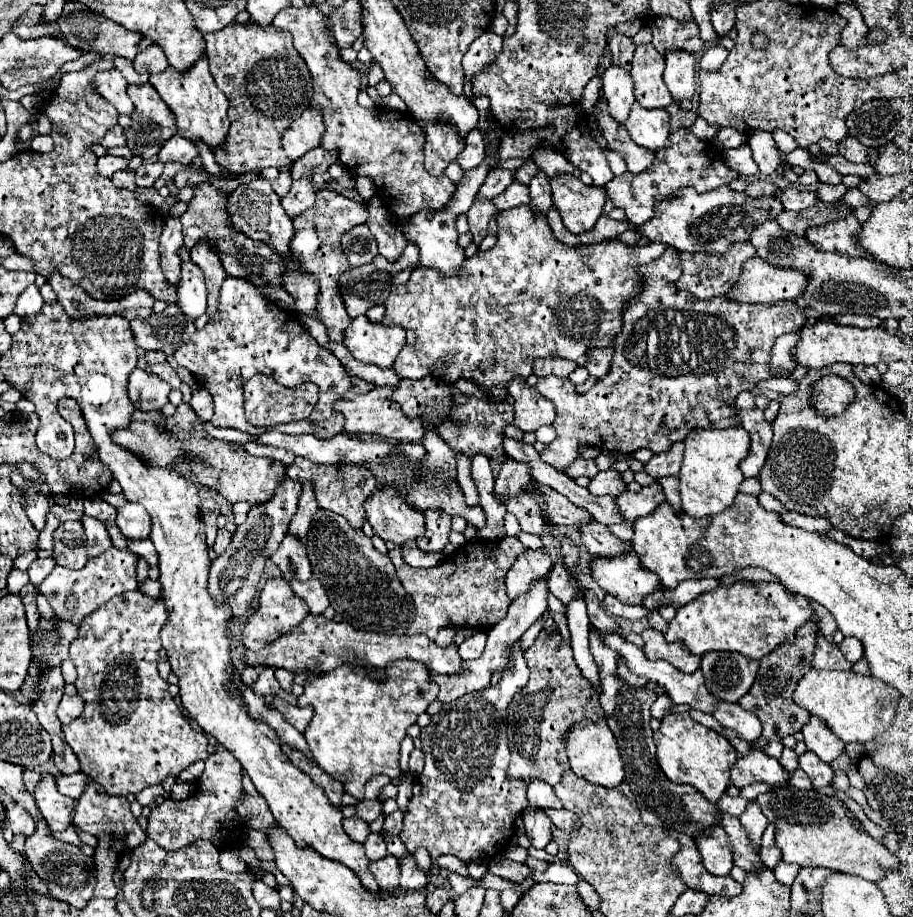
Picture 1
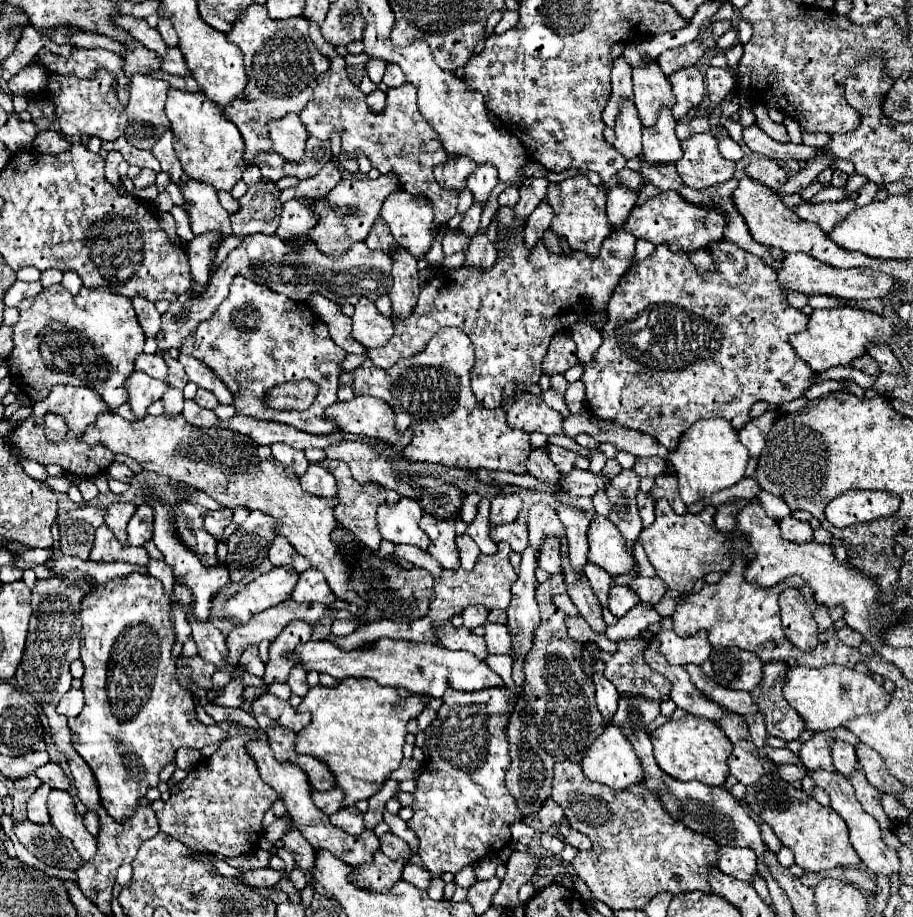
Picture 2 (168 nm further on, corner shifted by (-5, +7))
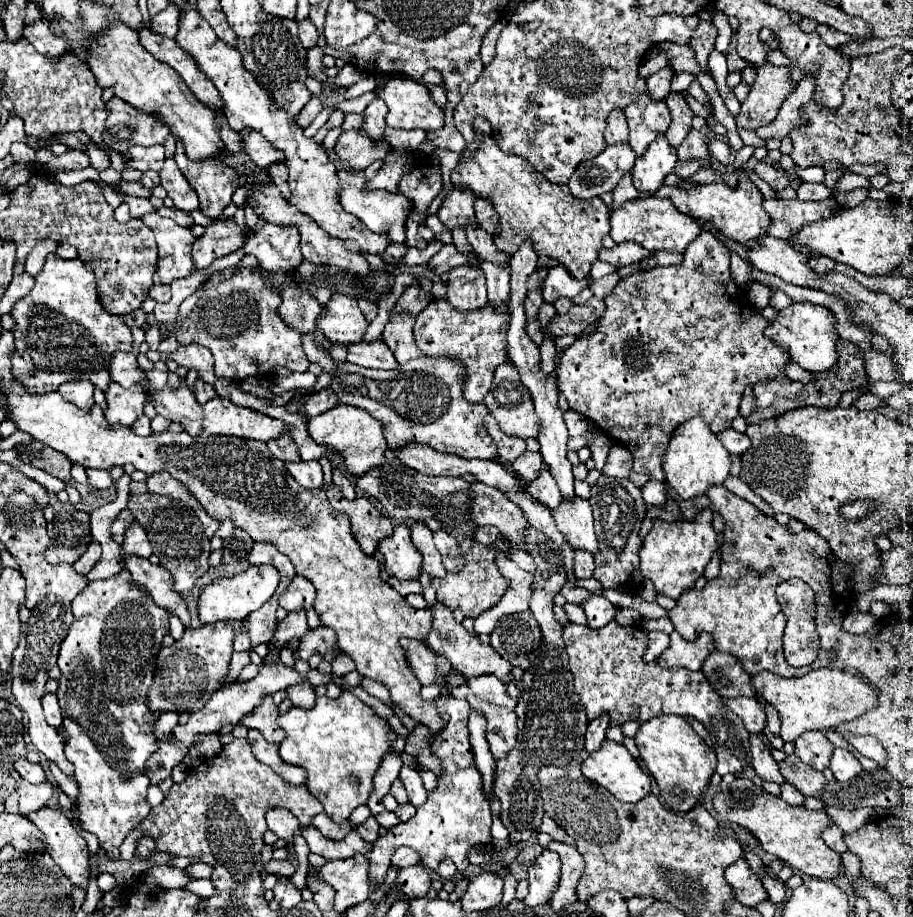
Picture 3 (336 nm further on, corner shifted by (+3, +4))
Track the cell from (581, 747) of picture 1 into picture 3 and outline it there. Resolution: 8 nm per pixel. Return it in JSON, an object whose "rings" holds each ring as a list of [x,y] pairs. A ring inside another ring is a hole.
{"rings":[[[604,739],[602,747],[594,753],[590,753],[582,761],[582,773],[590,781],[606,787],[616,799],[620,799],[624,803],[636,803],[636,801],[640,801],[640,797],[650,793],[650,777],[646,775],[646,771],[638,765],[636,759],[632,759],[632,755],[628,753],[628,749],[622,743],[616,743],[610,739]]]}

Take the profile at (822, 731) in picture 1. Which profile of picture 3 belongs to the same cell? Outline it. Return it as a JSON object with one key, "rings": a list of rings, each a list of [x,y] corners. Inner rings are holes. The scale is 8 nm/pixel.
{"rings":[[[834,749],[832,761],[830,761],[830,771],[838,781],[850,781],[862,773],[860,763],[856,757],[852,757],[846,749]]]}

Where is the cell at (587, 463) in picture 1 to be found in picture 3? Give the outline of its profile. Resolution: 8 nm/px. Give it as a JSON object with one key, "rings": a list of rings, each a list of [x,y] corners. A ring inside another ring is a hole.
{"rings":[[[524,451],[524,453],[512,463],[512,469],[514,469],[520,477],[524,477],[524,479],[528,479],[528,481],[532,481],[534,477],[540,475],[540,467],[542,467],[542,455],[540,455],[540,453],[532,453],[532,451]]]}

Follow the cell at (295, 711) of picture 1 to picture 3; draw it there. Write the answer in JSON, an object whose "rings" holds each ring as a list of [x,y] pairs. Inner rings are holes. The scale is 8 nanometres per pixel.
{"rings":[[[272,697],[264,699],[264,703],[260,703],[260,707],[256,707],[256,711],[244,715],[244,719],[240,723],[250,729],[258,729],[268,743],[278,745],[286,737],[284,729],[278,725],[278,707],[274,705]]]}

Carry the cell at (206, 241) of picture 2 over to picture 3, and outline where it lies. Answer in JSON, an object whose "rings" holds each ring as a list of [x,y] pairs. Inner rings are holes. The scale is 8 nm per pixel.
{"rings":[[[218,219],[206,227],[206,233],[198,237],[192,245],[194,269],[208,267],[214,259],[220,259],[244,243],[244,229],[240,229],[234,219]]]}

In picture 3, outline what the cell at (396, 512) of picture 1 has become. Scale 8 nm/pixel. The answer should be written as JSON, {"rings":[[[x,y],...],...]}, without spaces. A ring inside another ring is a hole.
{"rings":[[[398,523],[394,533],[378,543],[384,555],[384,569],[396,579],[416,579],[422,567],[422,555],[410,541],[410,523]]]}

